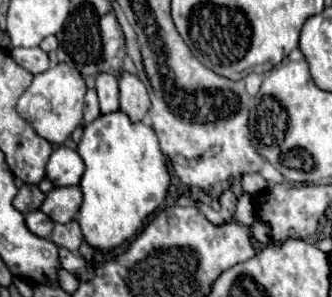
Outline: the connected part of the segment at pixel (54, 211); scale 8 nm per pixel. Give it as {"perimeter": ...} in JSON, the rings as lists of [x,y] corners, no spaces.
{"perimeter":[[[55,187],[47,193],[41,211],[47,213],[55,223],[69,223],[75,219],[83,201],[79,187]]]}

